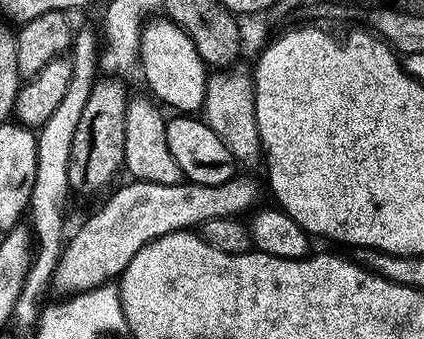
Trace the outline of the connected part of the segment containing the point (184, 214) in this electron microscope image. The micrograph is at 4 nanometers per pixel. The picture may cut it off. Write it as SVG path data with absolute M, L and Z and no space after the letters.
M244 175L235 176L227 183L218 185L197 185L188 179L182 180L179 185L132 179L126 182L126 185L118 184L104 198L106 201L74 231L73 238L71 233L64 242L52 284L54 290L63 293L61 295L83 293L110 284L120 278L127 263L135 259L143 246L163 235L192 230L207 219L240 218L256 210L259 205L257 185Z

